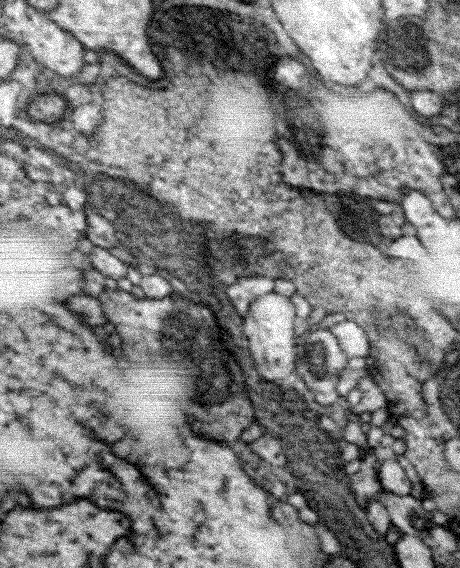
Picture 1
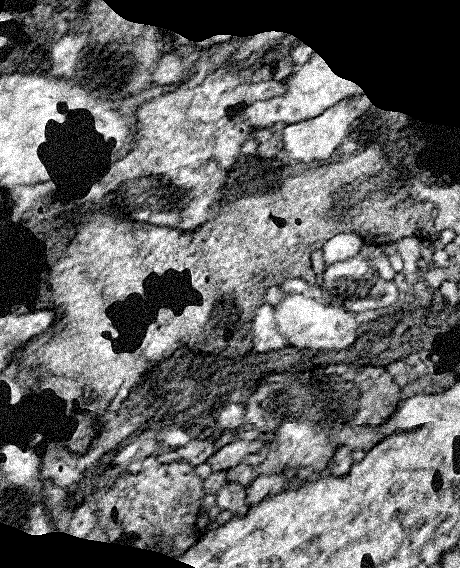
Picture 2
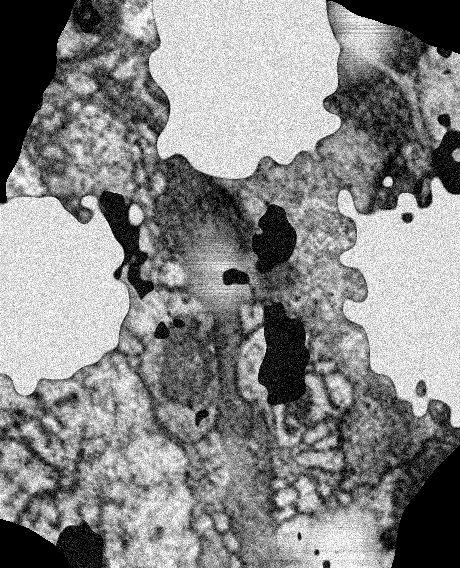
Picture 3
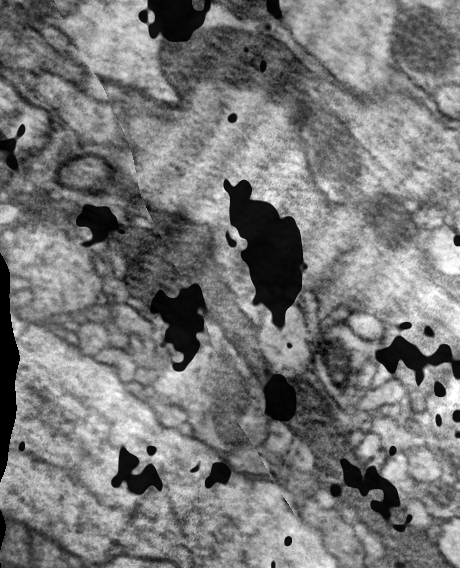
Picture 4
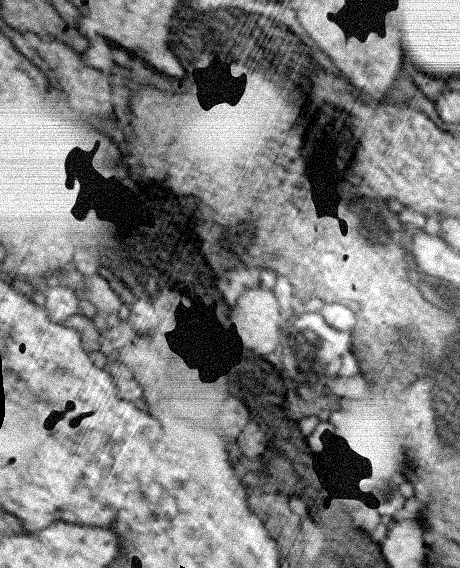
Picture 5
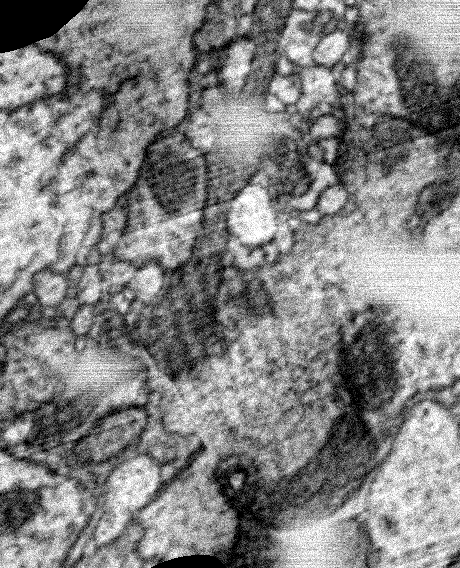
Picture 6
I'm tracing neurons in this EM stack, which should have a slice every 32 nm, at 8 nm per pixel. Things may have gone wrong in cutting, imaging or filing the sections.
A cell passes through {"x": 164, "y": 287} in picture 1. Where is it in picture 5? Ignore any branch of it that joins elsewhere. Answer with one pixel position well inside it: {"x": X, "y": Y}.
{"x": 144, "y": 317}

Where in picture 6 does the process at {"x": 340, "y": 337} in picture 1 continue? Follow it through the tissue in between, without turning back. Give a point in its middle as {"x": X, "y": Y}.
{"x": 333, "y": 198}

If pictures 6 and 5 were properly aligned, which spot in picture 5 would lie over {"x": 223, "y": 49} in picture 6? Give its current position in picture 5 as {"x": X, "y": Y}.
{"x": 272, "y": 491}

